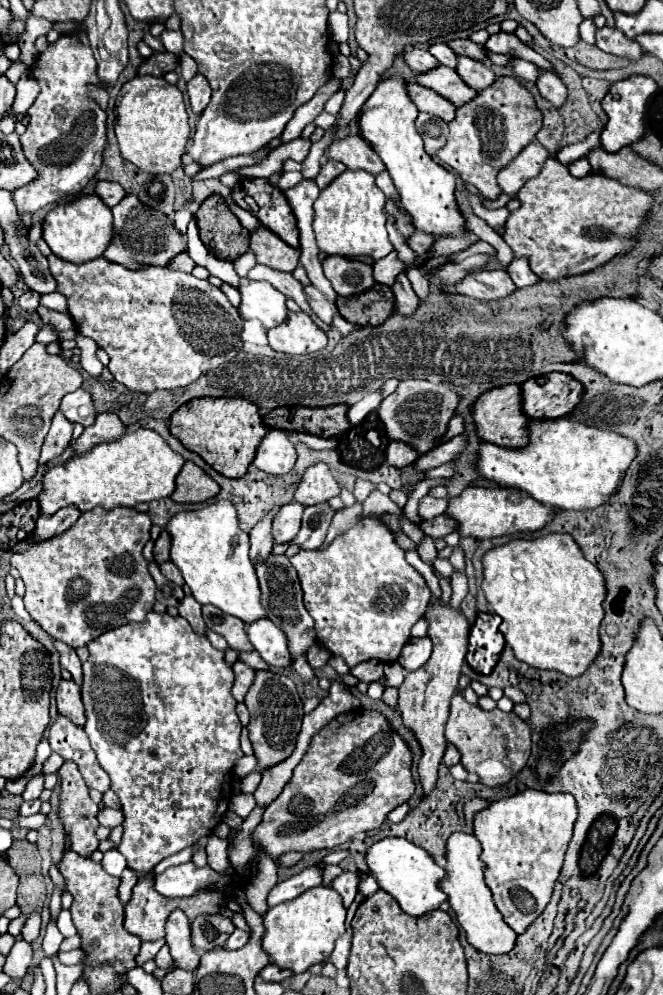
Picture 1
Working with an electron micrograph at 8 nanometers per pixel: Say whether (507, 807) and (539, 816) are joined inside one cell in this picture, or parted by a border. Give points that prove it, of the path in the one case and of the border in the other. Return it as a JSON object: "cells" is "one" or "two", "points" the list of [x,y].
{"cells":"one","points":[[523,810]]}

